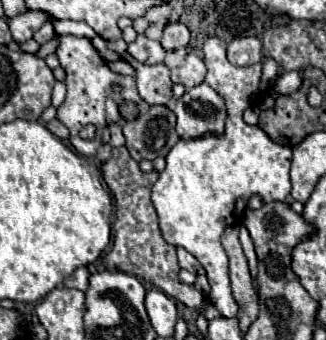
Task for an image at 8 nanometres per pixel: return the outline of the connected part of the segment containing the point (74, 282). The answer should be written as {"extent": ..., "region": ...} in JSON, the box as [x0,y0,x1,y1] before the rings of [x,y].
{"extent":[64,266,90,290],"region":[[[82,266],[82,268],[78,268],[70,278],[66,278],[66,282],[64,282],[64,286],[66,288],[78,288],[78,290],[86,290],[88,288],[88,276],[90,276],[90,272],[88,272],[88,268],[86,266]]]}

